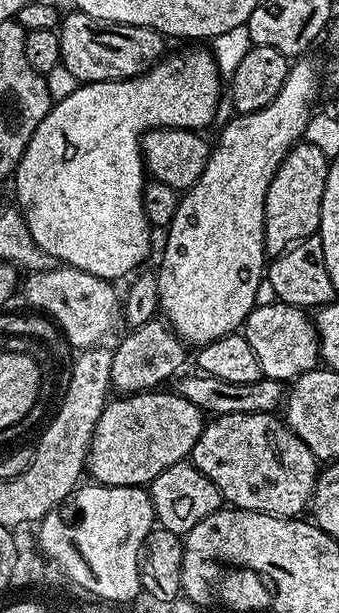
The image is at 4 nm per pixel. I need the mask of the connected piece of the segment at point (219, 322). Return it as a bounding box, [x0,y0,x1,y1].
[157,58,321,346]

